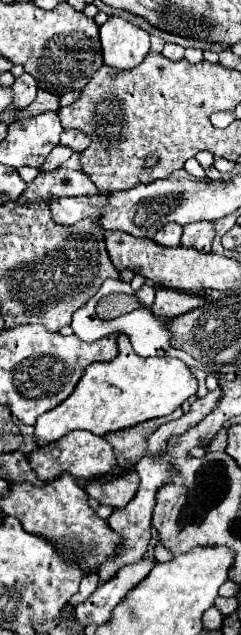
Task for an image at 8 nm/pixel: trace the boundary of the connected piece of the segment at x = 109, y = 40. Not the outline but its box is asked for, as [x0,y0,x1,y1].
[99,16,149,70]

